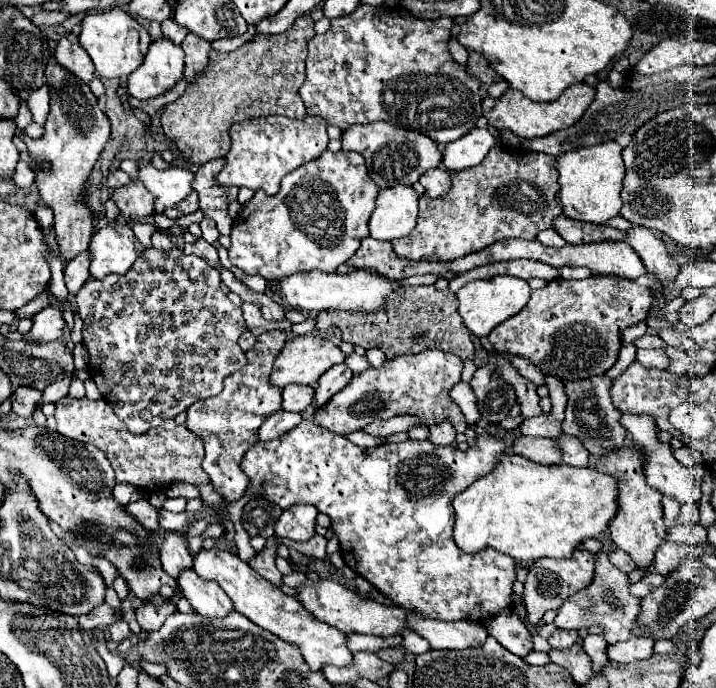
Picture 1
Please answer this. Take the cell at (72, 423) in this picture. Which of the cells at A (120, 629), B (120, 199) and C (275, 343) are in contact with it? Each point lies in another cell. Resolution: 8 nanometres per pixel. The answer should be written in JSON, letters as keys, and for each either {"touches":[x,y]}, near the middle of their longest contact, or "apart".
{"A":"apart","B":"apart","C":{"touches":[204,452]}}

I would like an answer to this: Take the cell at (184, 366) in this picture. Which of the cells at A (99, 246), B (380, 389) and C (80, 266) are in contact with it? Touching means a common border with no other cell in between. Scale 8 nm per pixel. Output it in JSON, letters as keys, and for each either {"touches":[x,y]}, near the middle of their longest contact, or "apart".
{"A":{"touches":[117,273]},"B":"apart","C":{"touches":[82,284]}}

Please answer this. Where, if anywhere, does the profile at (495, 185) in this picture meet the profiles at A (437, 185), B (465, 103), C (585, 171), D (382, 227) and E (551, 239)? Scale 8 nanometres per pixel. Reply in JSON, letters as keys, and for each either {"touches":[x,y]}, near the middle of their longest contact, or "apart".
{"A":{"touches":[445,193]},"B":"apart","C":{"touches":[559,186]},"D":{"touches":[415,222]},"E":{"touches":[542,230]}}

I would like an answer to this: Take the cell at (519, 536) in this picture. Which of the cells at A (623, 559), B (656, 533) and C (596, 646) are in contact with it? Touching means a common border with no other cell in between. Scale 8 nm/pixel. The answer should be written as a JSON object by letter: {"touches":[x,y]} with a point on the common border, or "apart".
{"A":"apart","B":{"touches":[617,490]},"C":"apart"}

